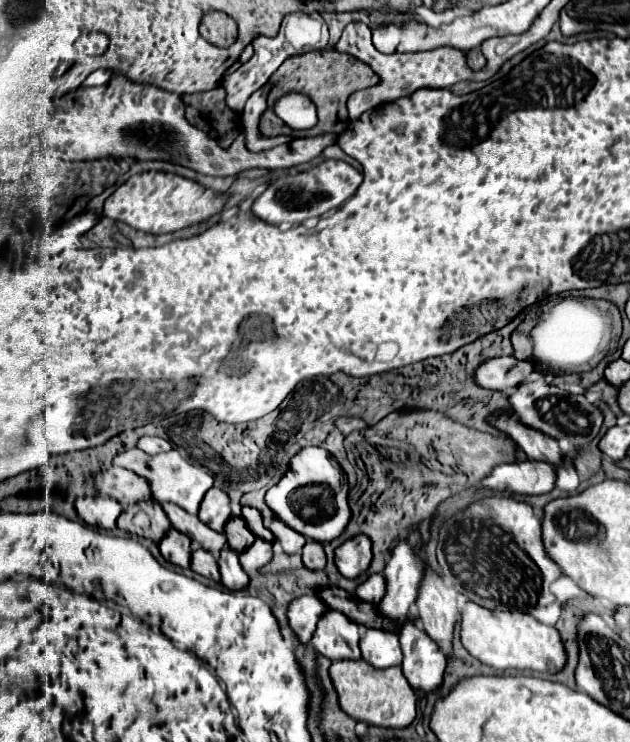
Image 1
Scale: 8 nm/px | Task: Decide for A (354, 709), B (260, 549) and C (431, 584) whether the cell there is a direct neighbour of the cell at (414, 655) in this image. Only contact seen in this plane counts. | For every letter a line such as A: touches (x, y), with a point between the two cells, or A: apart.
A: touches (407, 679)
B: apart
C: touches (431, 639)

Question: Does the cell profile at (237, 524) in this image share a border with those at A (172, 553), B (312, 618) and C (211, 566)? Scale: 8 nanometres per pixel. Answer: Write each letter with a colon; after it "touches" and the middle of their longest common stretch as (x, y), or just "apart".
A: apart
B: apart
C: apart

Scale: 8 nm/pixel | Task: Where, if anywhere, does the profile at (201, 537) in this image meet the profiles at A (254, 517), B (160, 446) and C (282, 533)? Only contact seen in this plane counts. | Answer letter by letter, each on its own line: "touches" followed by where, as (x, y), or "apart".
A: apart
B: apart
C: apart

